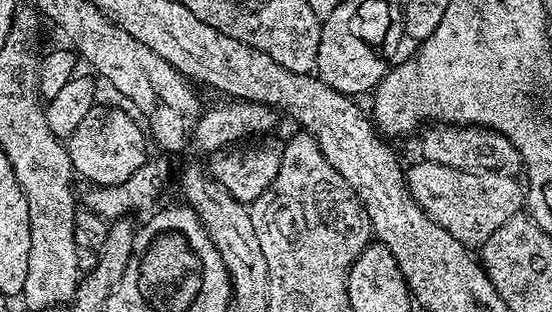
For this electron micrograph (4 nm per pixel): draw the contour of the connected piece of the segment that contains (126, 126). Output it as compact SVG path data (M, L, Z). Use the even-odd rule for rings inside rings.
M97 104L92 107L90 112L86 112L82 124L78 124L78 128L68 137L66 145L68 147L68 155L72 160L73 171L79 177L81 174L82 177L90 180L89 182L99 186L117 186L126 180L130 180L130 176L139 174L145 169L144 161L148 158L150 138L146 133L145 127L141 123L139 126L126 111L119 110L116 106Z

